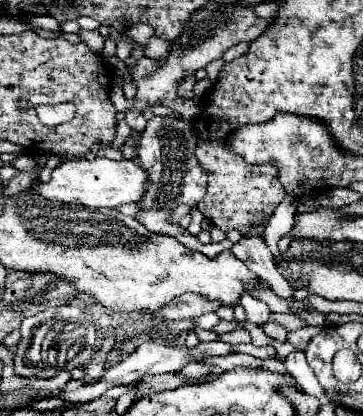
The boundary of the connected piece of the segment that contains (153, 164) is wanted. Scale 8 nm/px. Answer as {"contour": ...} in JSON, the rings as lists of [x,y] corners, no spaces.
{"contour":[[[169,115],[169,117],[153,117],[147,121],[147,127],[143,131],[143,139],[139,143],[139,163],[143,169],[149,171],[151,185],[147,189],[147,195],[139,203],[143,209],[147,209],[139,217],[139,221],[153,233],[167,233],[167,235],[179,239],[189,249],[201,251],[207,257],[217,257],[223,249],[233,247],[233,243],[229,239],[223,239],[221,243],[203,245],[199,239],[189,235],[185,229],[175,227],[167,221],[169,209],[175,209],[177,205],[181,205],[181,201],[191,201],[190,203],[194,203],[194,207],[197,207],[199,201],[206,194],[207,173],[203,171],[203,167],[199,165],[199,161],[195,157],[197,143],[199,143],[199,137],[195,135],[193,125],[189,121],[185,121],[183,117]]]}

